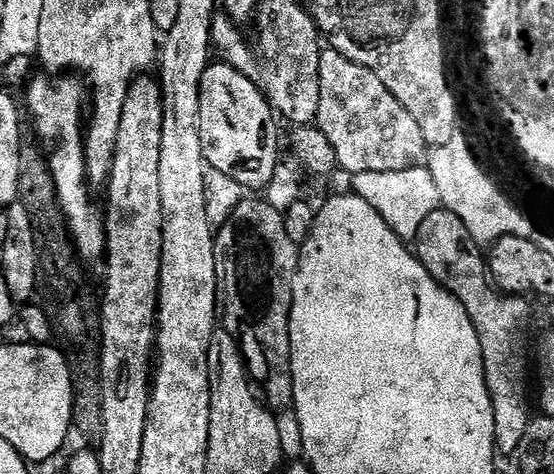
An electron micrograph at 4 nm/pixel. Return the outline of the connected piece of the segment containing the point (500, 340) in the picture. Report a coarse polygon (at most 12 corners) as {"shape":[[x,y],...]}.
{"shape":[[451,211],[419,225],[417,260],[467,309],[495,413],[516,456],[531,418],[528,298],[487,274]]}

